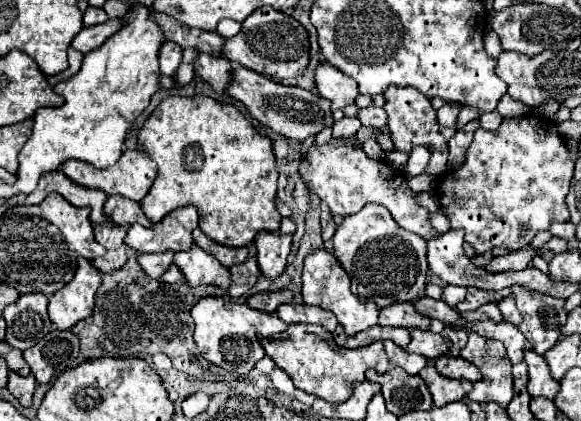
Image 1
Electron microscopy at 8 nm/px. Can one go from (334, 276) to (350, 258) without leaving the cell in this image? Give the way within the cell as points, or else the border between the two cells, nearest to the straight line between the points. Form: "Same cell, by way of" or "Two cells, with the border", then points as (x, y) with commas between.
Two cells, with the border (333, 249), (337, 259), (349, 276), (351, 293), (366, 301), (371, 300), (375, 302), (380, 308)

